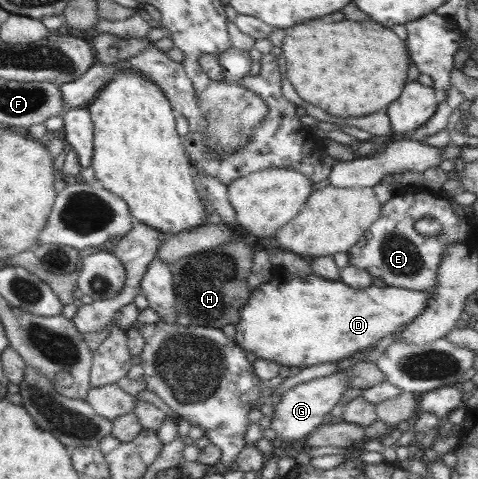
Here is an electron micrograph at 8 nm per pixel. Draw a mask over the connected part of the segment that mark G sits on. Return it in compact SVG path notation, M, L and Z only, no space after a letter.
M341 371L324 376L324 378L314 378L314 380L292 386L288 392L282 395L280 402L274 407L271 427L276 432L276 438L284 440L284 442L293 442L308 436L322 424L322 418L326 414L330 414L332 408L336 406L349 387L348 376Z

